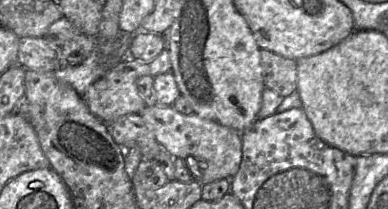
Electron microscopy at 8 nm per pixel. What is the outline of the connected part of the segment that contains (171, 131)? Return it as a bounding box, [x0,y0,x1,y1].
[139,105,242,184]

